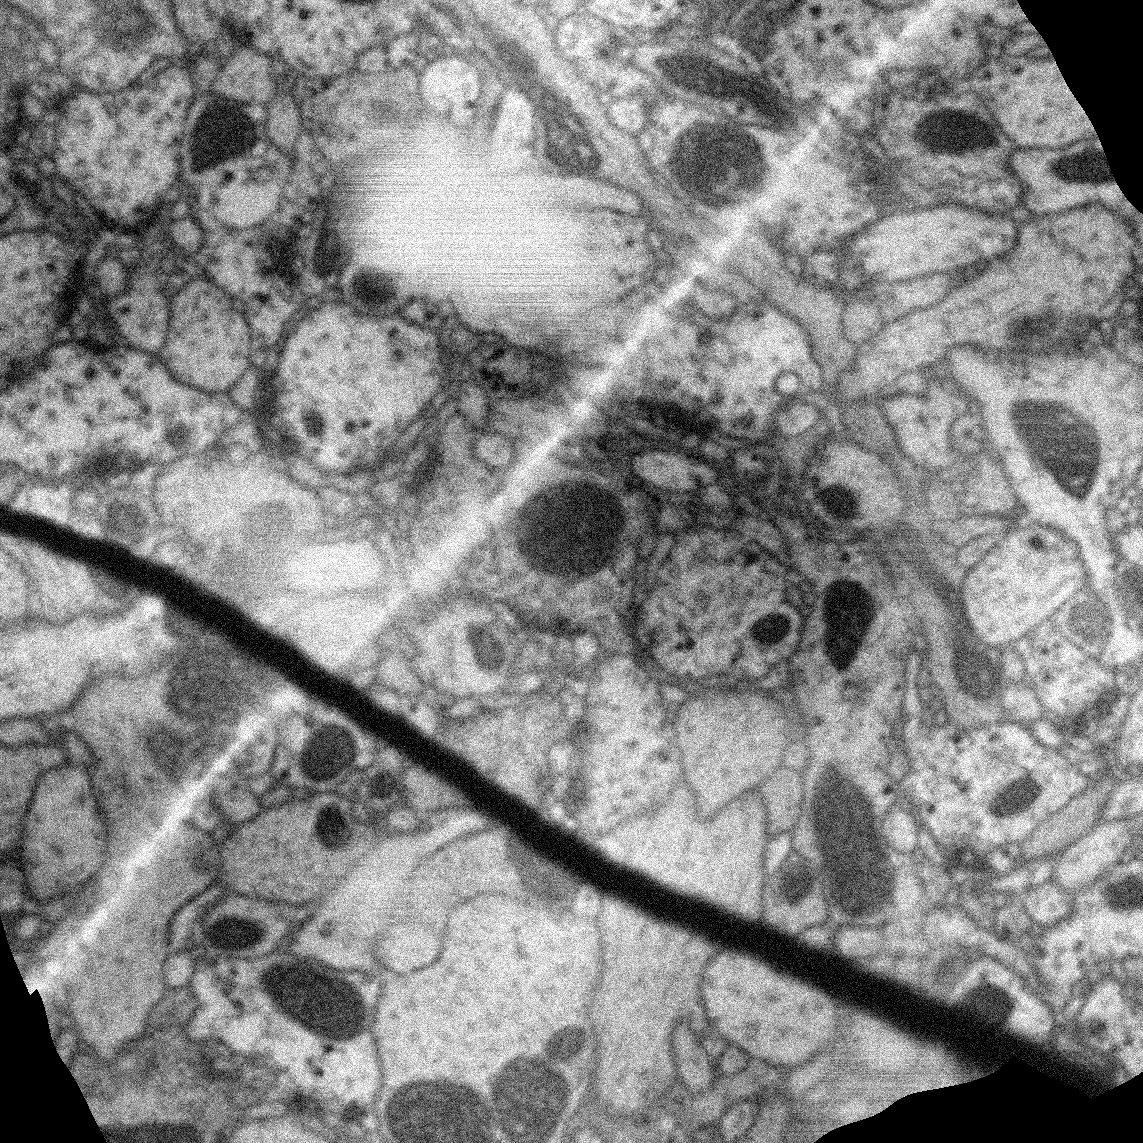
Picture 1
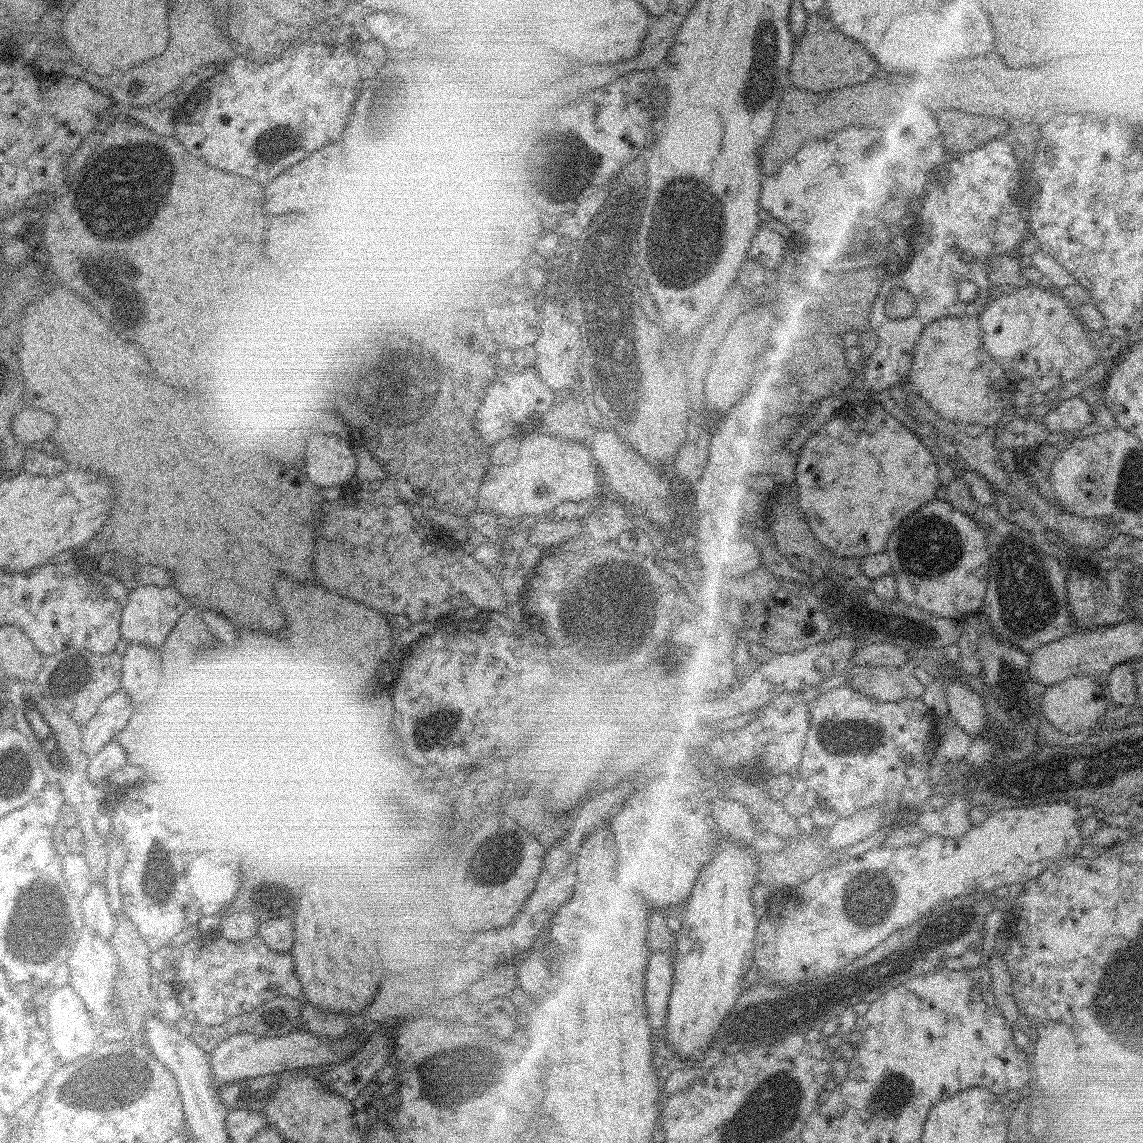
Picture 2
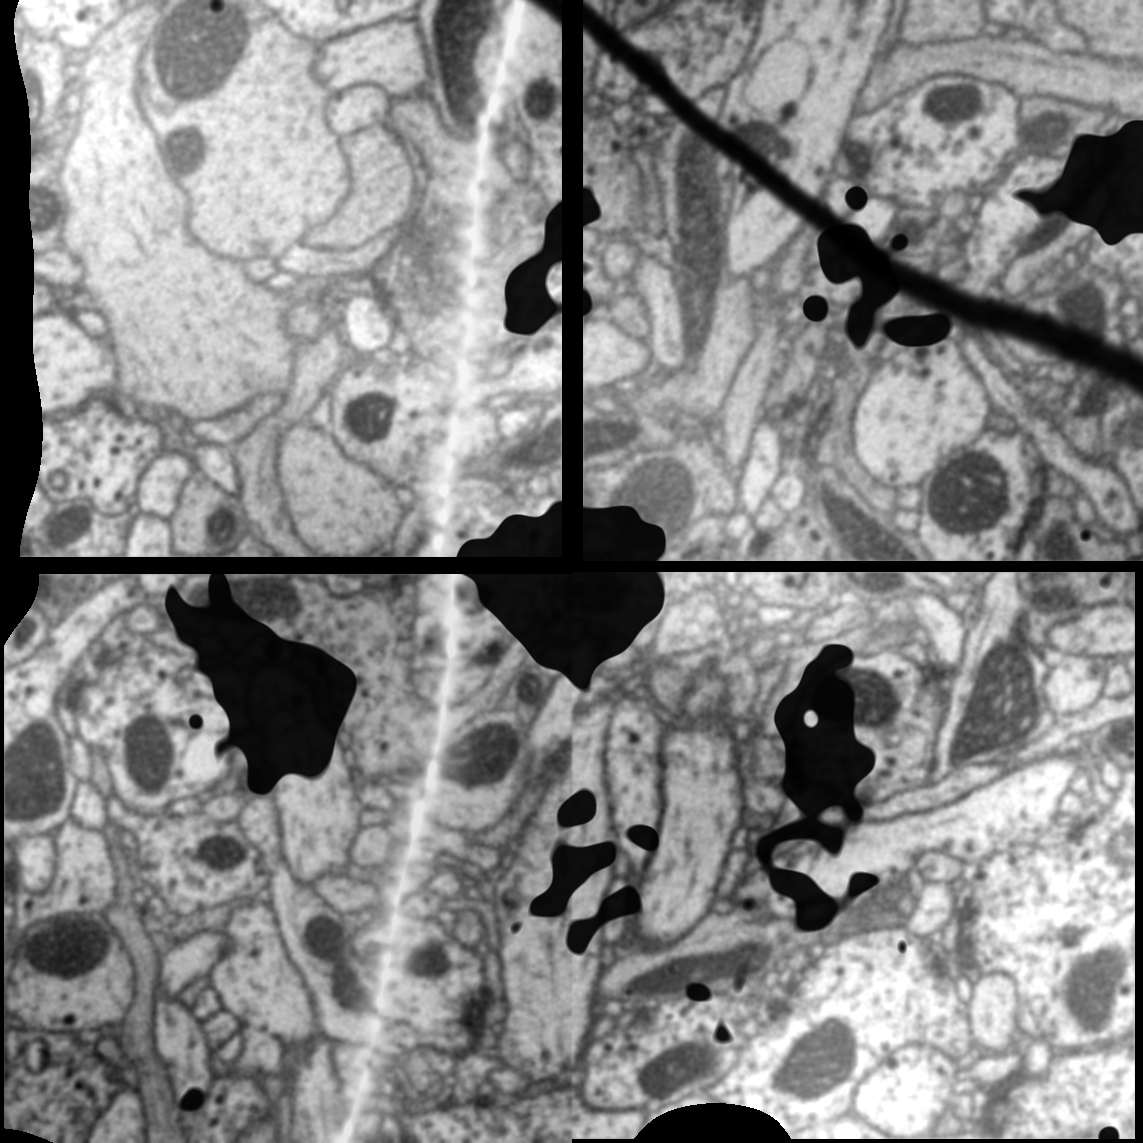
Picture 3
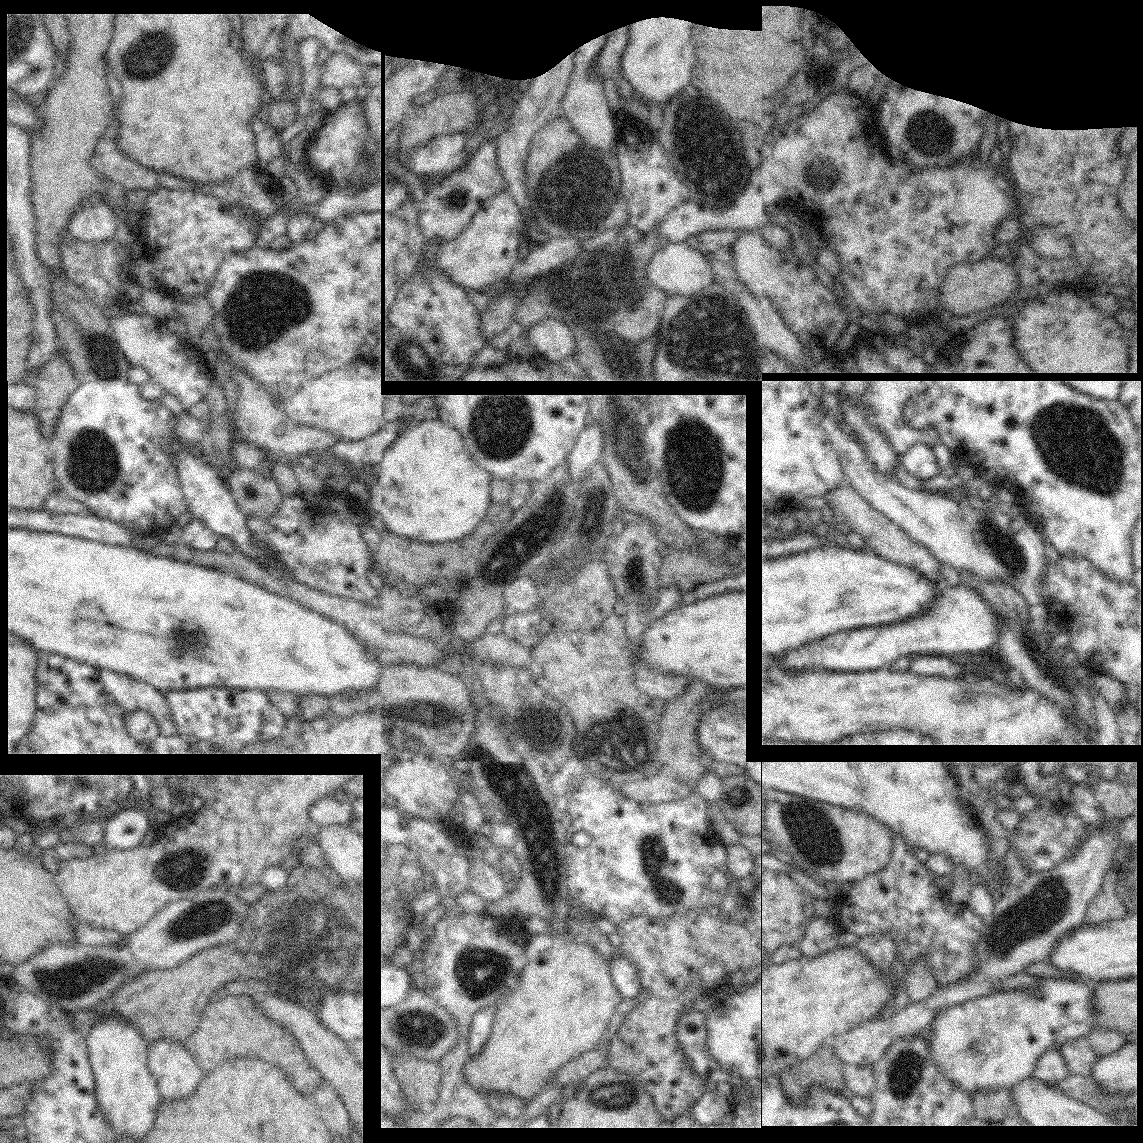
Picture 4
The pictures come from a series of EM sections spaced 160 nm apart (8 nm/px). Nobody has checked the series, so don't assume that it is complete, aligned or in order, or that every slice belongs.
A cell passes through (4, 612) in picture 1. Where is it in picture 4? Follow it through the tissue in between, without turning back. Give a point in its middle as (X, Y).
(18, 467)

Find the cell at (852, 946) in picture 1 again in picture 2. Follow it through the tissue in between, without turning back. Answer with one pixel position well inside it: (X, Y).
(111, 717)

